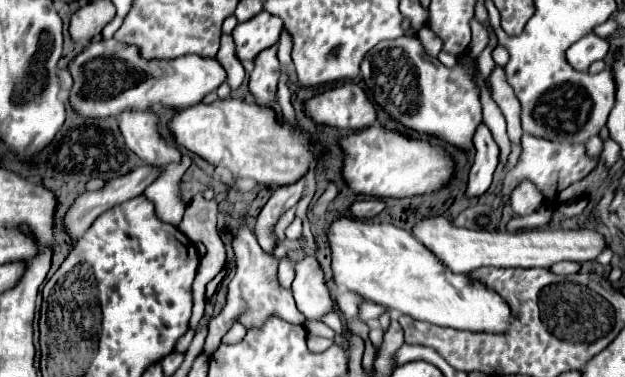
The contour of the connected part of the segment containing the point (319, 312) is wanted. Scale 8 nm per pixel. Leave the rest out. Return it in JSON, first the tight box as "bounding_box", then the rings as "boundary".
{"bounding_box":[293,254,335,320],"boundary":[[[307,254],[301,262],[295,264],[295,280],[293,280],[293,296],[297,308],[307,320],[321,320],[325,314],[335,310],[335,300],[325,284],[325,274],[315,260],[313,254]]]}

